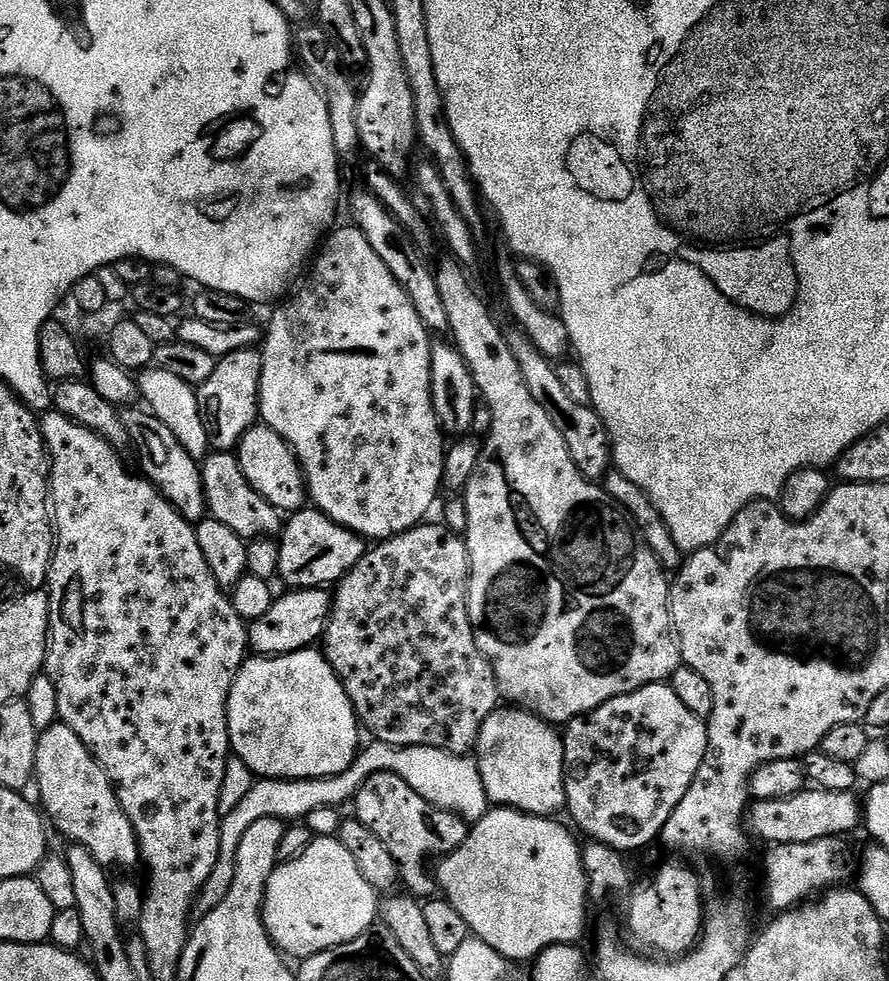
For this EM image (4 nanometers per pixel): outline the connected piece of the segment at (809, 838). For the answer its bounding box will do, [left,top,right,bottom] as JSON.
[750,787,862,846]

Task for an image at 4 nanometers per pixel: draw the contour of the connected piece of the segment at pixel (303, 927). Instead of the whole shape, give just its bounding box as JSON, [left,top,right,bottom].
[262,838,378,962]

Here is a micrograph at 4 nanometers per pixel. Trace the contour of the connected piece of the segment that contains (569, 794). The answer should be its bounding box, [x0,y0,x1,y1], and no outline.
[562,682,708,854]

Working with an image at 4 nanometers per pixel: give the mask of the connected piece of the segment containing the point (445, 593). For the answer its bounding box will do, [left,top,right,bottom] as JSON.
[322,522,501,753]

